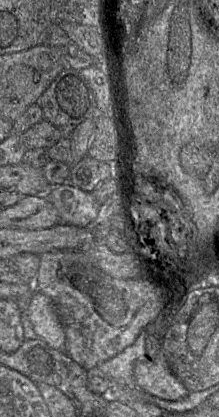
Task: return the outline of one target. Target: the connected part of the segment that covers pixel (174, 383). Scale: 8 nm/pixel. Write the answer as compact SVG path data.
M161 347L159 359L144 359L135 364L134 379L142 391L164 400L180 400L189 393L182 382L172 373L162 355Z

